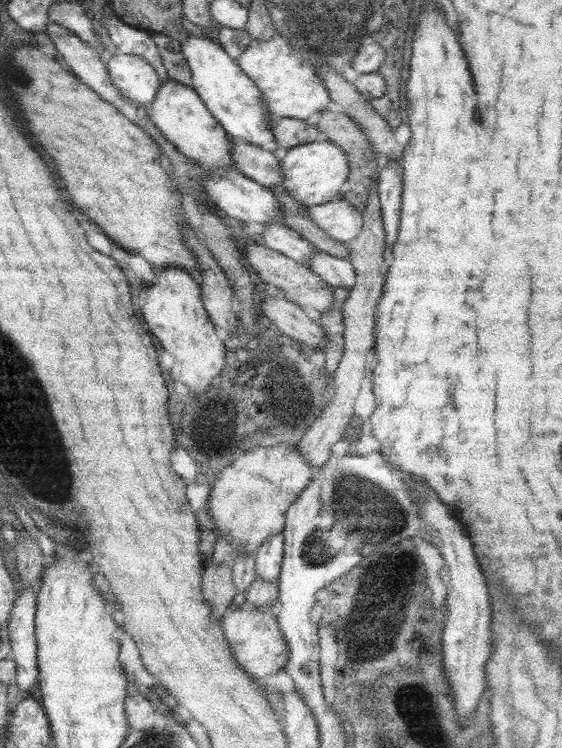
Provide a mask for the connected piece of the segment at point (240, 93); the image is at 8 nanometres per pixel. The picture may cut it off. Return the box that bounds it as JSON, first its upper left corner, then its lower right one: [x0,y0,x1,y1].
[180,33,275,150]

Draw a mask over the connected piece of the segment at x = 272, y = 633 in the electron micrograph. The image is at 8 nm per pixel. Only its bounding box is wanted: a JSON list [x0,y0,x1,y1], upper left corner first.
[219,605,287,682]

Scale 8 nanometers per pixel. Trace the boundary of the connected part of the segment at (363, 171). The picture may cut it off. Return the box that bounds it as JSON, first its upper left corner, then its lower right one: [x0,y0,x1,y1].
[314,109,378,213]

